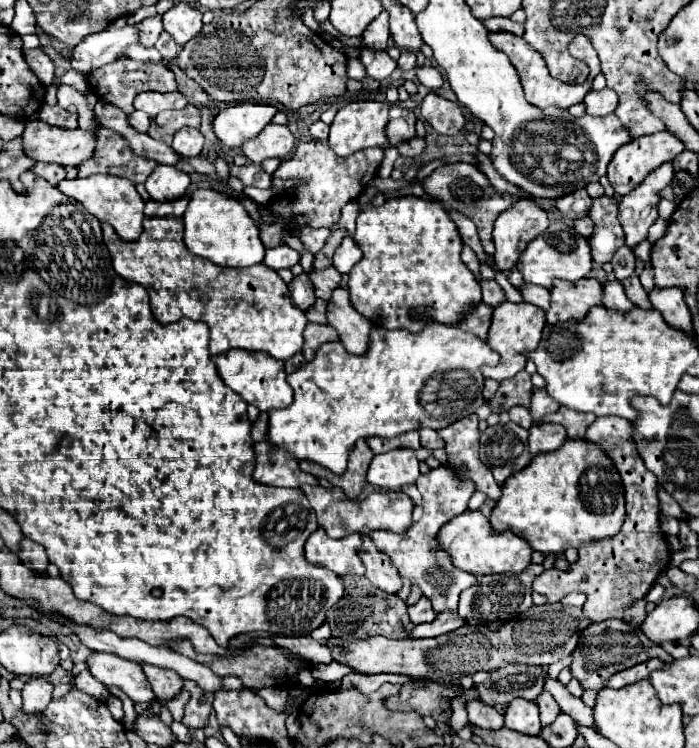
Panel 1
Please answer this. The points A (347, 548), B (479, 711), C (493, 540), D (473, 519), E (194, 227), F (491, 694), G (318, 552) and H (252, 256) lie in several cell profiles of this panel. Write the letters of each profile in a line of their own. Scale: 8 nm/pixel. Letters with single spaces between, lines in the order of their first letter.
A G
B
C D
E H
F

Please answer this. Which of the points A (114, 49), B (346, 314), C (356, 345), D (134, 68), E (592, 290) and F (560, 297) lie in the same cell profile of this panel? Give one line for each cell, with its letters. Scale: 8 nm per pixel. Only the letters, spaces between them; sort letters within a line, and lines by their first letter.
A
B C
D
E F

